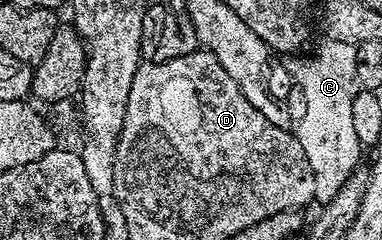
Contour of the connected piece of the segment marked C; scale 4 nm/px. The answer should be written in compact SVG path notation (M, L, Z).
M328 39L313 55L296 57L290 70L298 95L304 98L304 112L294 123L296 140L310 161L314 173L315 202L323 205L334 201L351 175L357 174L362 146L354 133L353 104L358 90L356 81L357 44Z

